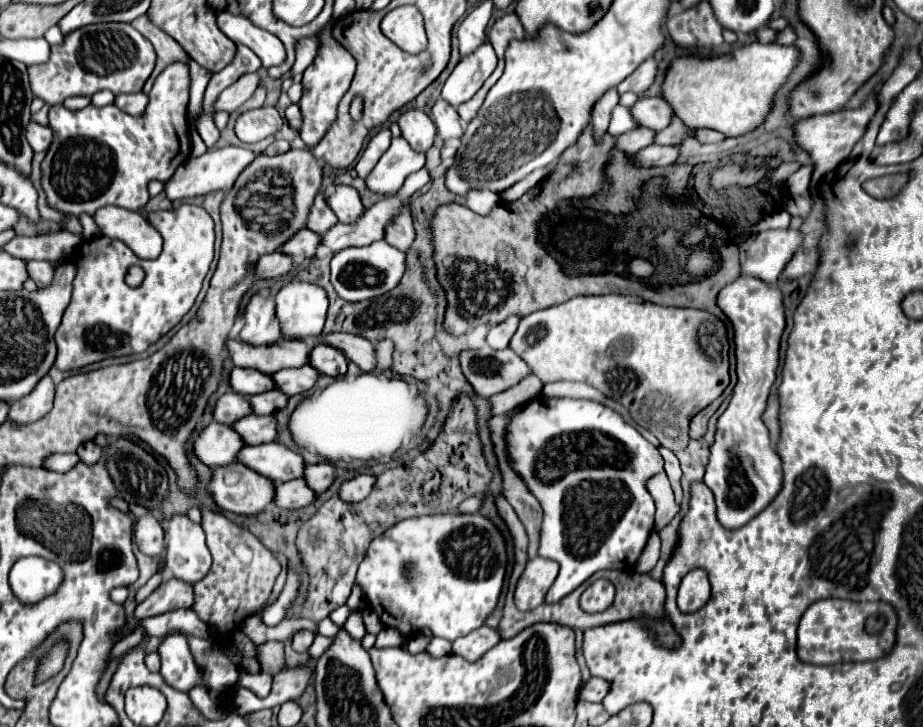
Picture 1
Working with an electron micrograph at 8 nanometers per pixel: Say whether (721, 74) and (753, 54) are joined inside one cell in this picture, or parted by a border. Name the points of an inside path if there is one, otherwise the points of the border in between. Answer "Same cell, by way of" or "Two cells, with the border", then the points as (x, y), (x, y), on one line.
Same cell, by way of (742, 73)

